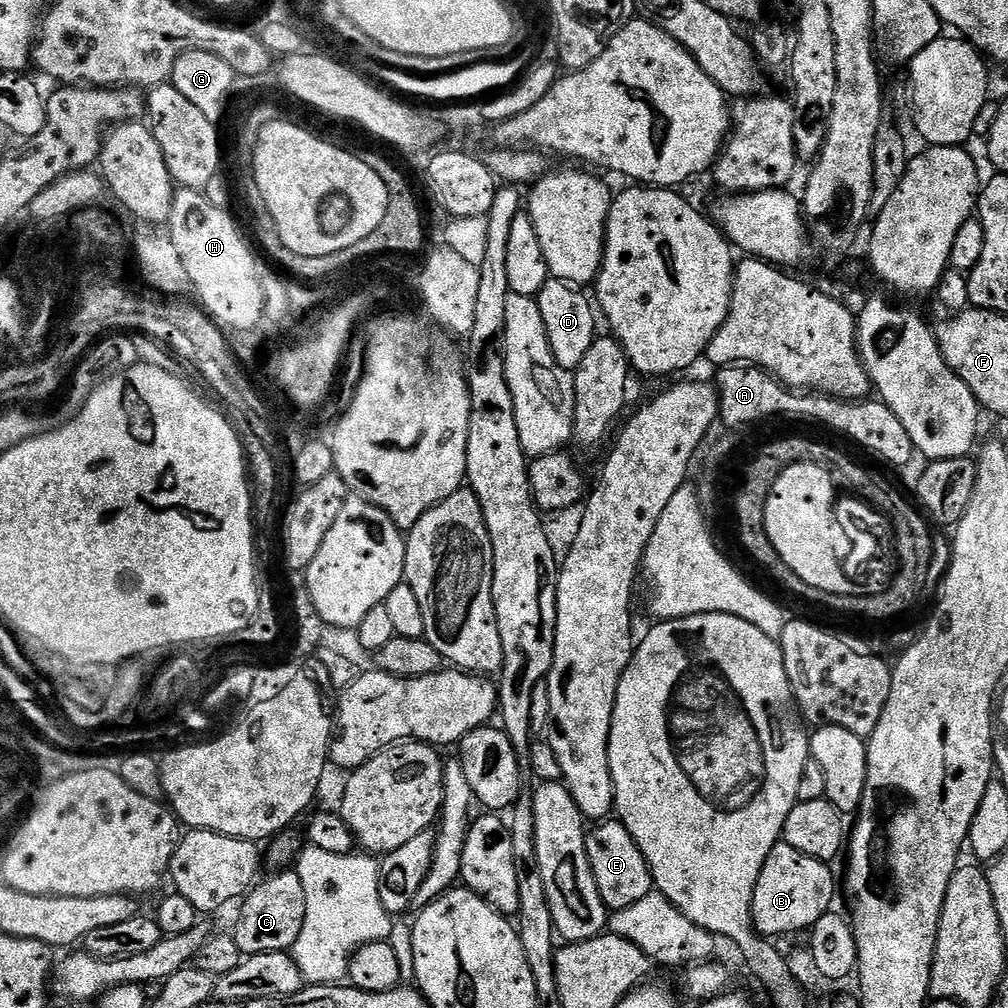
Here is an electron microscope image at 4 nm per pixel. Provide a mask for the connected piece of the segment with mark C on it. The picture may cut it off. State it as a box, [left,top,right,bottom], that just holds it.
[230,870,306,957]

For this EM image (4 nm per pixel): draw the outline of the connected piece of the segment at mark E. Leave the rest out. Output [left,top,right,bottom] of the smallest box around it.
[586,818,654,913]

